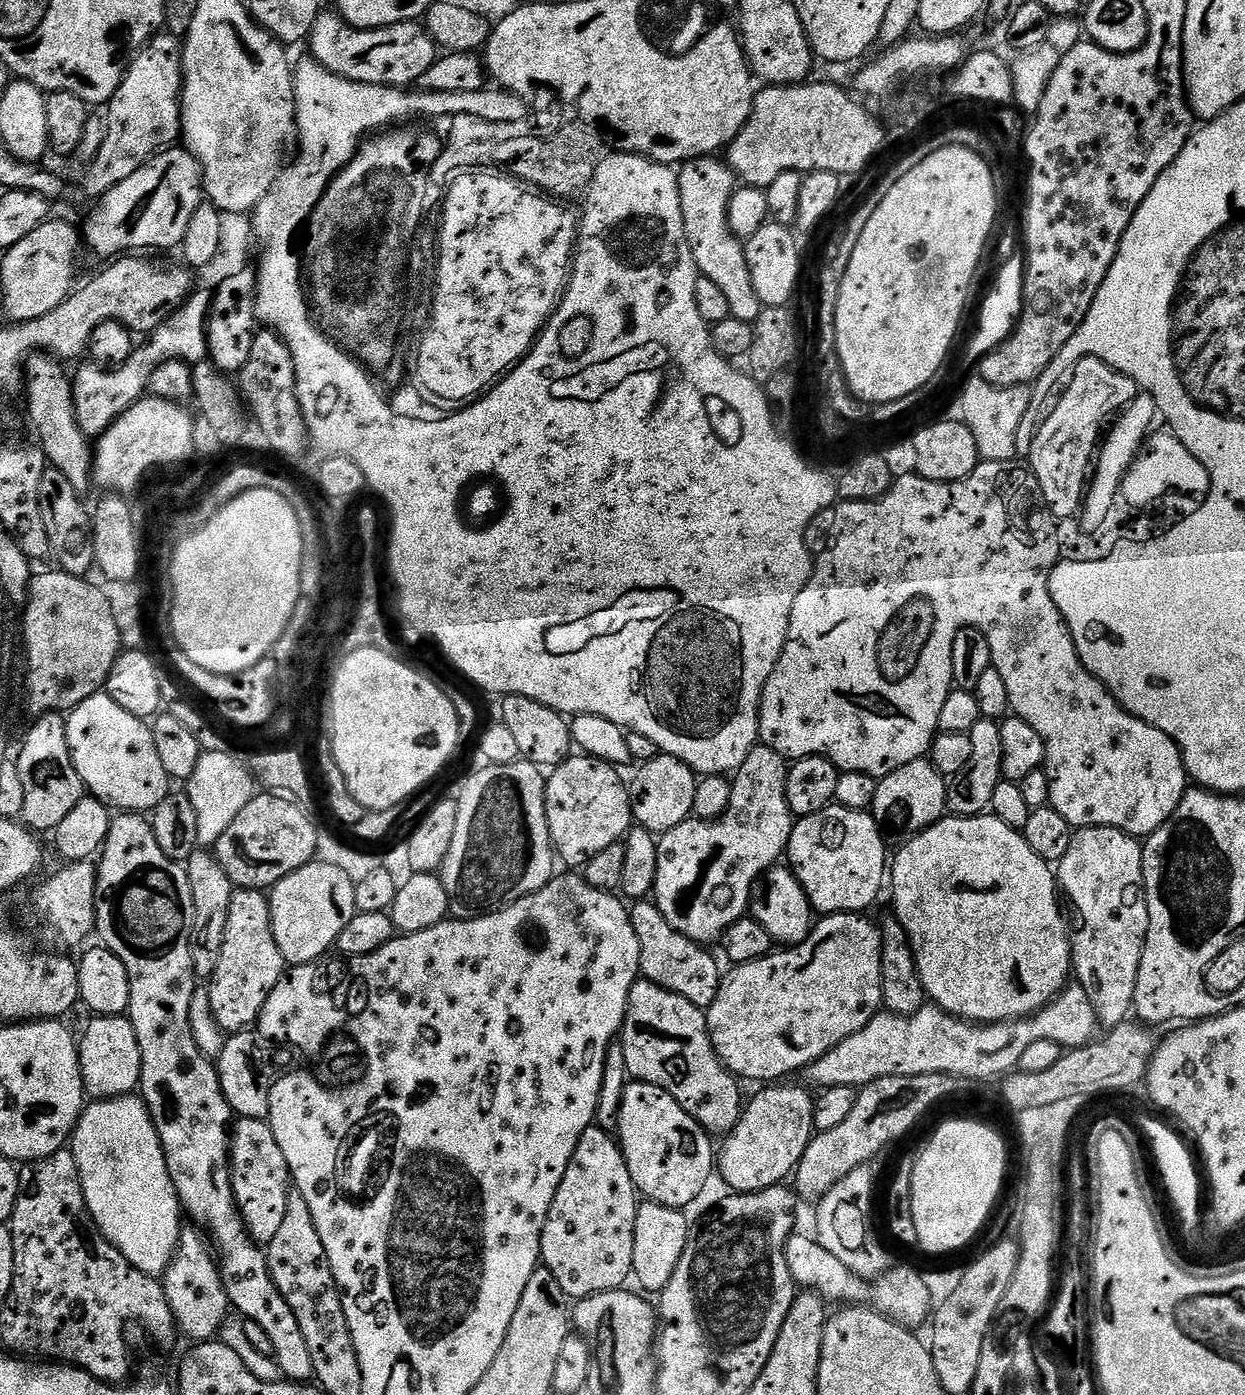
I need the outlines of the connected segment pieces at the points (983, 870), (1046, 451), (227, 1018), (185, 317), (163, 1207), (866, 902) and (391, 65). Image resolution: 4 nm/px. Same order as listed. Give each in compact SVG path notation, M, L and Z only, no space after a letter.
M948 814L934 826L922 830L917 836L905 839L901 844L904 845L901 846L900 853L890 860L890 892L892 888L892 904L896 907L894 918L904 927L904 932L908 935L916 959L916 969L920 975L920 985L924 987L925 997L935 1007L973 1024L1001 1024L1003 1020L1020 1020L1024 1016L1034 1015L1038 1010L1045 1008L1059 992L1064 991L1073 975L1070 924L1066 916L1064 921L1064 916L1060 913L1062 896L1058 891L1053 865L1038 858L1038 854L1030 850L1030 842L1026 842L1021 829L1006 826L1006 822L991 814L978 816Z
M1088 356L1076 364L1058 399L1045 415L1044 423L1032 443L1032 453L1026 458L1032 473L1038 478L1046 506L1057 521L1067 522L1080 510L1081 489L1088 484L1084 472L1092 464L1090 450L1097 449L1106 425L1117 413L1128 407L1137 393L1135 382L1126 378L1126 374L1106 366L1106 362L1098 358Z
M236 888L230 898L230 914L226 918L226 938L222 938L218 970L214 970L206 988L210 1010L214 1010L220 1029L226 1034L251 1029L260 1019L260 1011L266 1006L266 998L270 998L270 990L278 986L285 971L282 950L278 950L278 942L274 942L268 896L259 888Z
M193 291L184 305L167 322L160 325L147 337L148 344L137 347L122 362L120 368L99 368L85 362L71 377L72 401L76 411L76 421L85 436L98 438L130 406L143 400L148 392L148 383L154 370L167 360L182 360L185 364L195 365L208 360L208 318L212 311L213 293Z
M129 1094L89 1103L72 1134L70 1151L78 1162L84 1201L99 1235L111 1242L135 1268L142 1270L142 1274L163 1277L176 1254L176 1247L180 1245L182 1209L166 1166L166 1154L158 1130L143 1099Z
M833 802L818 814L799 817L793 823L786 853L786 864L798 878L802 890L806 892L806 898L817 913L824 916L832 916L836 912L864 914L869 911L867 908L879 898L880 891L883 888L885 891L886 888L884 843L886 843L886 837L876 825L871 811L846 810Z
M321 11L314 22L311 55L334 74L363 84L385 84L407 89L415 85L438 59L436 43L420 22L395 24L385 28L352 28L335 11Z

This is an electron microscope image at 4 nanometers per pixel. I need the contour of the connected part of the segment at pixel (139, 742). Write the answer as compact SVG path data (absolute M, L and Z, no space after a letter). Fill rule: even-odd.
M107 691L95 692L67 713L66 742L70 742L70 758L85 789L109 808L151 814L168 797L170 778L158 759L151 727L118 706Z

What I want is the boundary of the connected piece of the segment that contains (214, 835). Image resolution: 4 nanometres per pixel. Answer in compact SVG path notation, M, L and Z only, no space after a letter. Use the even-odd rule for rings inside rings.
M229 750L222 753L201 751L198 766L194 766L194 774L186 782L186 791L190 802L194 802L194 811L198 813L198 845L201 849L211 849L226 834L234 818L250 806L250 802L258 794L258 783L252 774L252 769L240 761Z

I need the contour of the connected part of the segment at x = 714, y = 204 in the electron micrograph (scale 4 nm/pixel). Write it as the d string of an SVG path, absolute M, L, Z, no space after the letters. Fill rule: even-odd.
M700 156L679 169L682 222L686 226L686 238L694 254L696 271L710 278L710 282L715 282L723 291L730 305L731 319L753 325L764 304L758 298L758 290L754 290L754 278L750 278L743 243L732 233L728 221L730 198L736 193L738 177L723 159L716 159L720 158Z

